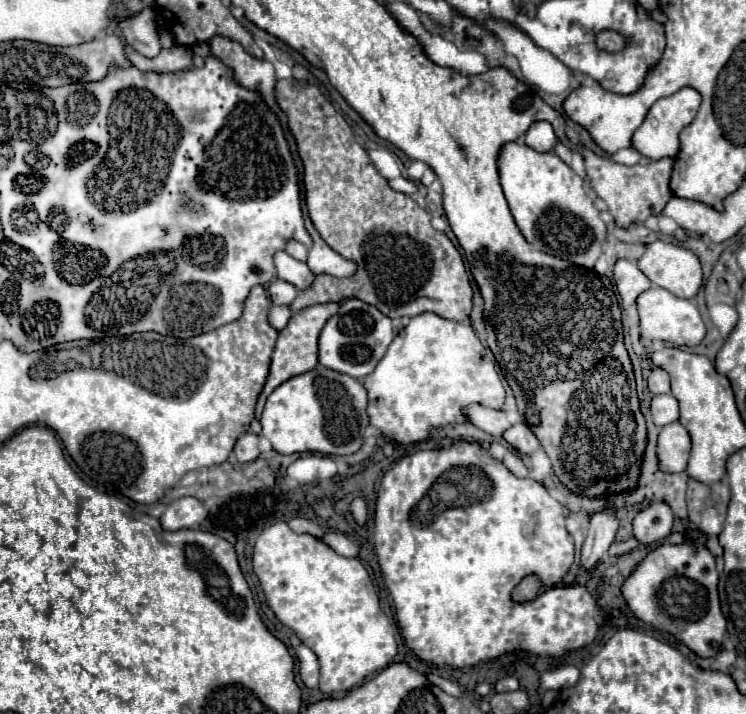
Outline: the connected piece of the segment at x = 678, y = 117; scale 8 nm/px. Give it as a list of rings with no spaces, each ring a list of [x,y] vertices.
[[[682,87],[682,89],[676,91],[674,95],[668,95],[668,97],[658,99],[658,101],[650,107],[644,123],[636,129],[634,139],[632,139],[632,147],[634,147],[636,151],[640,151],[642,155],[646,155],[648,159],[676,157],[676,153],[678,153],[678,149],[680,149],[678,135],[680,135],[680,131],[696,117],[696,111],[698,111],[698,107],[700,107],[700,99],[702,99],[700,93],[698,93],[696,89],[692,89],[692,87]]]

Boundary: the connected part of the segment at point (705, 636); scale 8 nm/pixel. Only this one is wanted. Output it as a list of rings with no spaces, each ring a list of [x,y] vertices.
[[[686,531],[694,543],[670,545],[664,543],[648,553],[648,557],[636,567],[636,573],[628,577],[622,587],[624,599],[632,613],[682,641],[698,657],[712,657],[720,651],[726,633],[726,619],[718,601],[718,571],[712,553],[704,547],[704,533]]]

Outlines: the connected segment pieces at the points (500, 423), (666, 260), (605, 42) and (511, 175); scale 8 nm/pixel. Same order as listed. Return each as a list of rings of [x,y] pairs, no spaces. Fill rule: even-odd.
[[[470,405],[466,409],[466,417],[472,425],[480,427],[482,431],[486,431],[488,435],[492,435],[496,439],[500,439],[502,433],[512,427],[512,423],[510,423],[510,419],[504,411],[488,409],[488,407],[482,407],[482,405]]]
[[[654,241],[638,261],[640,271],[658,287],[676,293],[678,297],[692,299],[702,287],[702,267],[694,251],[668,243]]]
[[[604,31],[596,35],[596,45],[604,51],[620,51],[624,47],[624,37],[616,31]]]
[[[508,143],[498,159],[500,183],[526,241],[554,257],[592,269],[602,255],[606,225],[584,191],[584,181],[556,153],[538,153],[524,143]]]

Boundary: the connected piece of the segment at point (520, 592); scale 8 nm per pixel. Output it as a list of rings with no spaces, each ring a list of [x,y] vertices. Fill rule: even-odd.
[[[528,575],[522,579],[522,583],[512,591],[512,601],[516,603],[526,603],[526,601],[532,601],[538,597],[542,589],[542,583],[534,577],[534,575]]]

